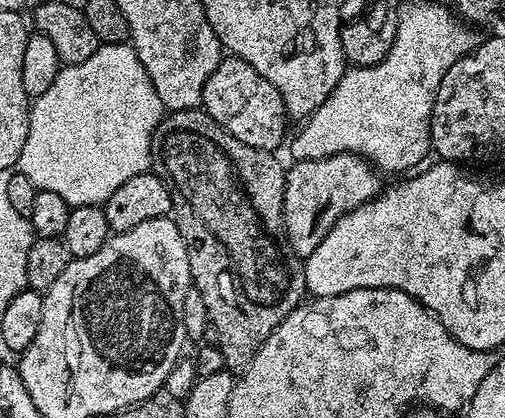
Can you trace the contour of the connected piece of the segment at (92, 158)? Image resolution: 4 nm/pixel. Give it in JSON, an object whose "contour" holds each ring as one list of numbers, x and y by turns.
{"contour":[[100,44,99,50,89,55,85,63,63,65,57,79,53,79,53,87,45,95,34,98,30,106,29,135,25,147,21,147,17,169,35,184,36,190,53,191,53,195,61,195,72,207,103,205,121,183,150,170,151,136,163,120,165,110,130,44]]}

